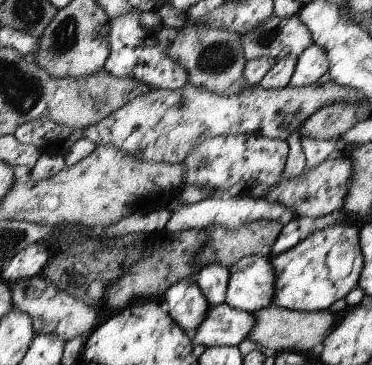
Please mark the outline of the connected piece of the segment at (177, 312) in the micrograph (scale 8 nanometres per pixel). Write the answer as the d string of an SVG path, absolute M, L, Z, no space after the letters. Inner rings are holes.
M183 279L173 285L163 299L167 303L173 321L188 334L194 333L205 321L211 307L203 290L192 279Z

